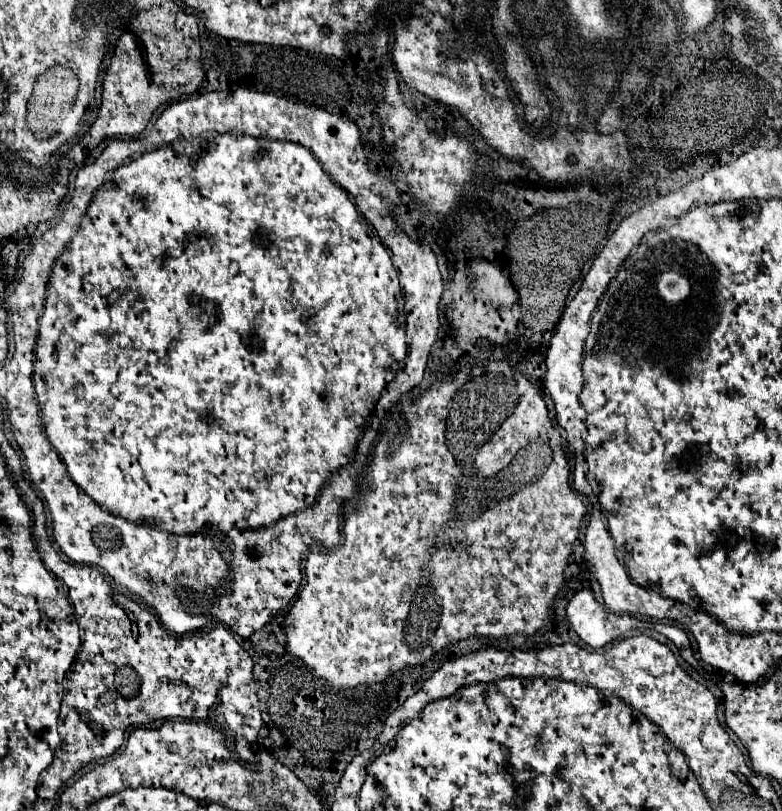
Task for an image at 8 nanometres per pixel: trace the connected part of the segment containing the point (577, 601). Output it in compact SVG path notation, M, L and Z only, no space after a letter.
M581 589L567 605L567 621L575 633L593 649L601 649L623 633L637 629L637 621L603 609L589 589Z

